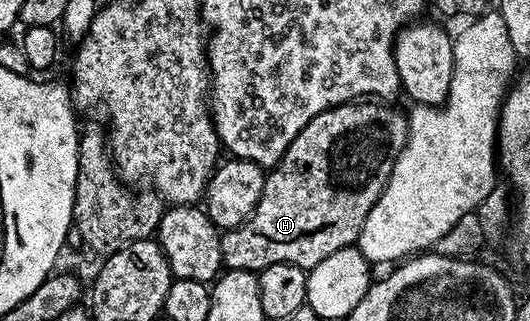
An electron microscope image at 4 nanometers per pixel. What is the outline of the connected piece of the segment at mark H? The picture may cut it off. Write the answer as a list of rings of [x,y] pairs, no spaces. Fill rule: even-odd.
[[[376,99],[348,101],[344,105],[336,105],[333,109],[322,111],[322,115],[314,115],[314,119],[310,119],[310,123],[306,123],[306,127],[302,127],[302,131],[298,131],[294,143],[290,143],[290,147],[286,147],[286,151],[279,163],[271,166],[270,172],[264,179],[262,199],[258,203],[256,210],[250,215],[250,219],[246,219],[246,223],[242,223],[237,229],[225,229],[221,232],[220,246],[222,247],[222,259],[224,260],[223,268],[225,270],[250,269],[259,271],[270,267],[274,263],[290,263],[307,271],[313,269],[318,263],[322,263],[322,259],[334,255],[334,251],[342,251],[355,246],[359,239],[359,232],[362,231],[362,225],[365,223],[370,209],[374,207],[382,195],[387,181],[390,179],[391,172],[394,170],[395,160],[398,159],[399,153],[407,145],[408,132],[407,116],[404,113],[400,114],[392,106],[392,103],[381,103]]]

